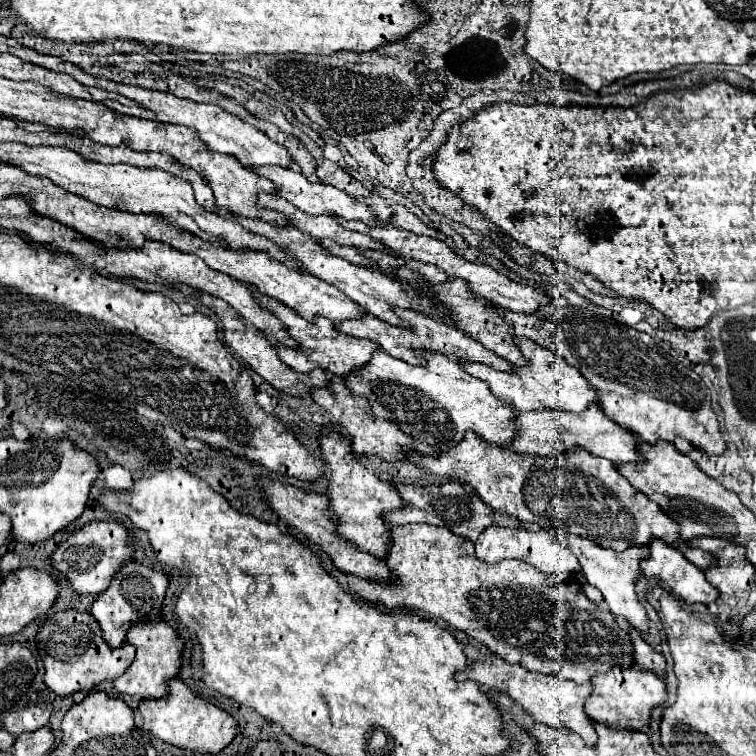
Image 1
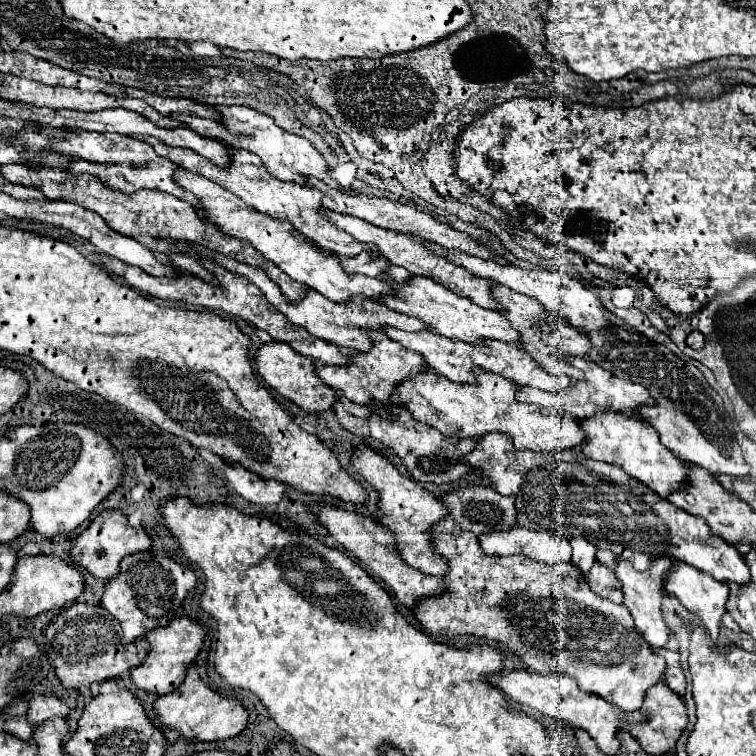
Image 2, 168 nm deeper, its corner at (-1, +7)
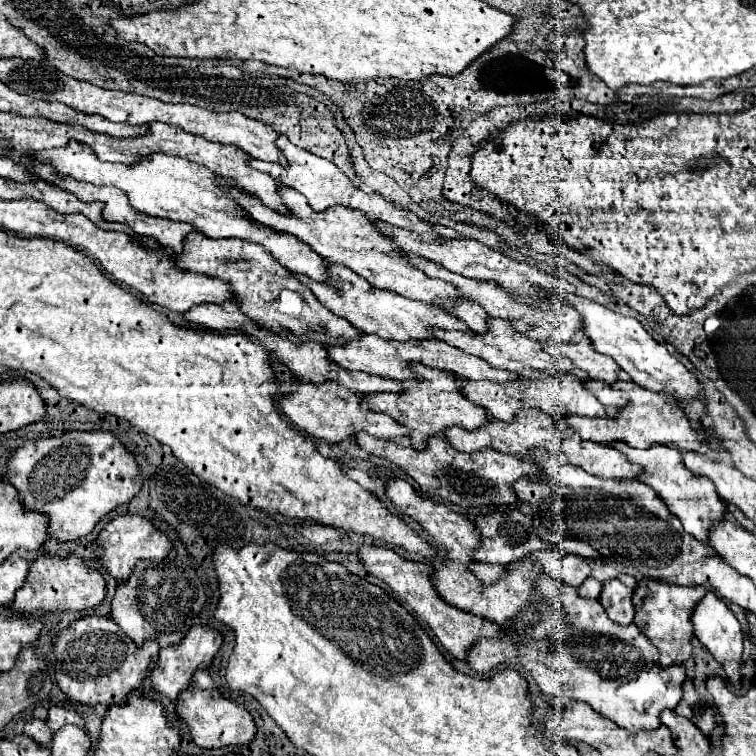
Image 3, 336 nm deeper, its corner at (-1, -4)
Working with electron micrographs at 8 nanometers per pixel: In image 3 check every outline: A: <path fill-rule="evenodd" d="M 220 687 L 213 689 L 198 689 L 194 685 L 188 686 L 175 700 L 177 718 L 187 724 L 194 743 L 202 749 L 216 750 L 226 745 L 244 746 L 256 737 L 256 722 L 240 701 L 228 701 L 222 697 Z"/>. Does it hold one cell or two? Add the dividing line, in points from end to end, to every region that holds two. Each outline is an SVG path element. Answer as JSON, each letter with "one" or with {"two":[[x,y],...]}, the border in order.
{"A":"one"}

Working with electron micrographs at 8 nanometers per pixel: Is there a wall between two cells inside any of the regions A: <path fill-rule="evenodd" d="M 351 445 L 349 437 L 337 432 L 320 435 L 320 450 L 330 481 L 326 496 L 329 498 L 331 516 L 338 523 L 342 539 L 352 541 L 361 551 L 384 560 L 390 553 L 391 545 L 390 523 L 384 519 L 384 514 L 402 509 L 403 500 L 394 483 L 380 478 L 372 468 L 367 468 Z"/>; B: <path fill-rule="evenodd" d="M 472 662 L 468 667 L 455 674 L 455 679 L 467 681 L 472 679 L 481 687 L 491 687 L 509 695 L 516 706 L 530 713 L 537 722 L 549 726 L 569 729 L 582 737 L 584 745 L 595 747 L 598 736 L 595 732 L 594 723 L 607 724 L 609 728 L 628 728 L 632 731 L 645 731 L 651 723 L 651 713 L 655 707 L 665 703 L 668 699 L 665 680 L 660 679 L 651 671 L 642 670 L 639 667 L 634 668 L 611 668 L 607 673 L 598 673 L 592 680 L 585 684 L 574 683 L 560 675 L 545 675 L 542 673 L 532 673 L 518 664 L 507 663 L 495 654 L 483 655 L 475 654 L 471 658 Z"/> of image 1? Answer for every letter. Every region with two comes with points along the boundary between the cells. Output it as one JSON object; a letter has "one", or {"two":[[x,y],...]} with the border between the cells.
{"A":"one","B":{"two":[[591,681],[592,691],[583,708],[584,712],[594,722]]}}

